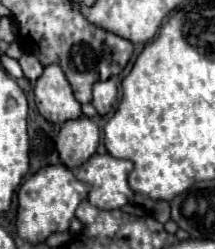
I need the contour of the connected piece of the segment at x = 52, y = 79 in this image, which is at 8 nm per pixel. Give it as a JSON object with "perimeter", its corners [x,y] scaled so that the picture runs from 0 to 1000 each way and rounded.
{"perimeter":[[[270,261],[205,269],[158,382],[186,462],[233,494],[307,494],[326,478],[381,470],[372,414],[344,398],[326,333]]]}

